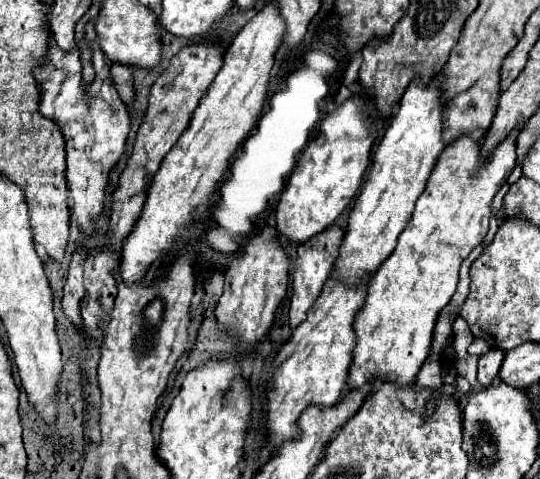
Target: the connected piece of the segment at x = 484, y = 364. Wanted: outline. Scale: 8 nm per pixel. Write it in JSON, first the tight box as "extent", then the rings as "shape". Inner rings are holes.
{"extent":[477,349,505,387],"shape":[[[491,349],[489,353],[481,355],[479,369],[477,369],[477,381],[481,387],[487,387],[493,383],[493,379],[499,375],[503,359],[505,359],[505,355],[499,349]]]}

